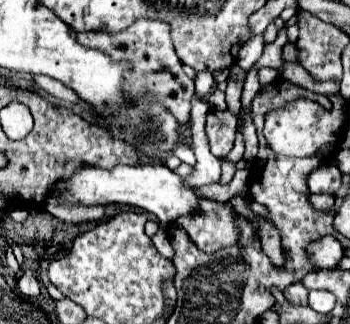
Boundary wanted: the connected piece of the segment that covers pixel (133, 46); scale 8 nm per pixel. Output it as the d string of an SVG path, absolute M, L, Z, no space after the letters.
M138 19L136 23L132 23L128 29L120 33L78 33L78 41L86 47L102 49L112 57L128 59L132 63L132 69L126 73L126 79L128 79L126 91L130 93L130 97L138 97L140 93L148 91L158 101L162 101L180 123L186 123L190 119L190 101L194 95L194 81L186 77L186 73L182 71L182 63L174 53L170 31L164 21Z

